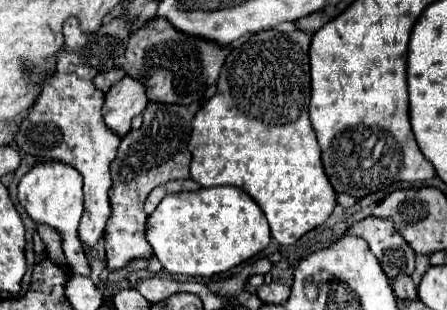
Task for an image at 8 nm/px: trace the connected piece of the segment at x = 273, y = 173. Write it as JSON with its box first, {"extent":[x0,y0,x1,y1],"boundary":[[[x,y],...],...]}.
{"extent":[191,30,337,244],"boundary":[[[263,30],[263,32],[257,32],[251,40],[247,40],[243,46],[235,48],[229,56],[227,56],[227,62],[223,64],[223,70],[221,70],[221,78],[217,82],[217,94],[213,98],[209,98],[209,102],[195,114],[193,118],[193,134],[191,134],[191,154],[193,154],[193,160],[191,160],[191,178],[203,186],[203,188],[211,188],[211,186],[237,186],[241,190],[245,190],[263,210],[265,218],[269,220],[269,226],[271,226],[271,236],[279,242],[279,244],[295,244],[303,234],[307,234],[309,230],[313,230],[315,226],[321,226],[329,216],[331,212],[335,210],[337,206],[337,194],[323,170],[323,164],[321,164],[321,150],[319,150],[319,144],[317,144],[317,138],[315,138],[315,132],[313,132],[313,124],[309,120],[309,94],[311,94],[311,82],[309,82],[309,44],[311,44],[311,36],[295,30],[295,32],[289,32],[289,34],[283,34],[283,32],[277,32],[277,30]]]}

